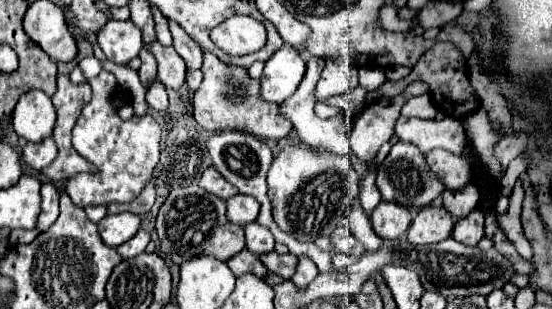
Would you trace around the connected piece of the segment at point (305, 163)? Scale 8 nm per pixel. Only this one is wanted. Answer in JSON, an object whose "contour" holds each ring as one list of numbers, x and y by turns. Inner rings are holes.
{"contour":[[304,142,284,144,268,170,268,196,272,200,274,222,300,242,332,234,340,224,340,216,358,198,358,190,358,174,350,158,322,146,308,146]]}

